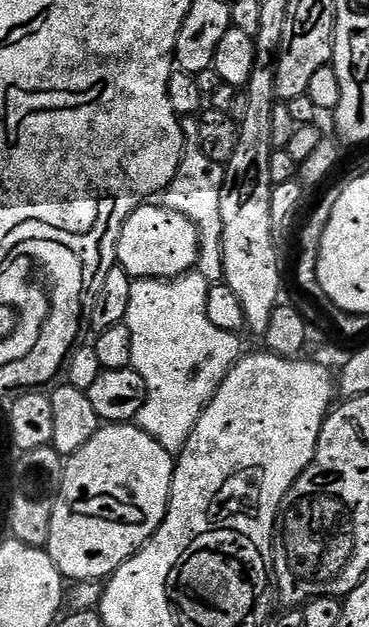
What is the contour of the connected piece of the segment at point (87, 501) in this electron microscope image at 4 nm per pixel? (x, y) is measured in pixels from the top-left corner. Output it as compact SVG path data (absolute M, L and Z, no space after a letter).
M133 422L128 424L105 424L104 426L98 427L95 435L93 435L74 456L68 457L68 459L64 461L63 471L61 473L61 489L57 492L57 501L53 507L53 513L51 514L51 538L47 545L47 551L66 581L104 581L113 575L113 571L116 570L119 565L123 562L127 562L127 558L134 556L137 553L137 549L142 548L142 546L150 540L155 534L155 530L163 522L163 518L169 509L169 495L171 494L171 486L173 485L174 463L174 453L169 452L163 446L159 446L159 442L155 442L155 438L151 438Z

